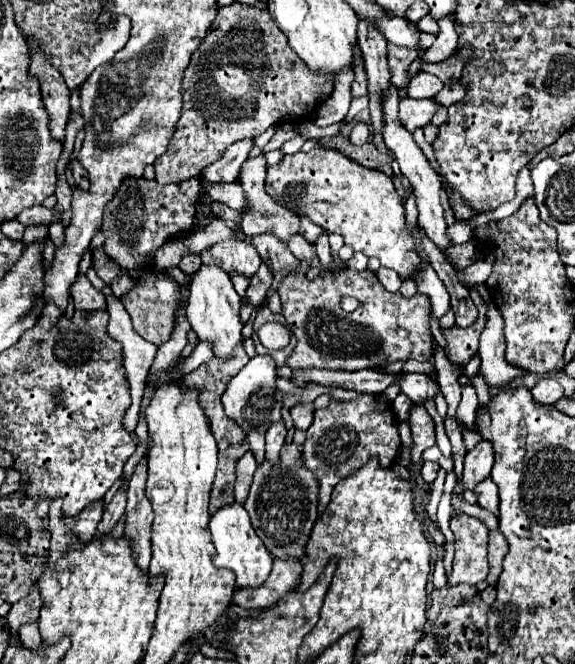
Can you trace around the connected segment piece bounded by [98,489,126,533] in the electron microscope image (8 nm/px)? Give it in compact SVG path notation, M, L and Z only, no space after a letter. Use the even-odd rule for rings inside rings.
M120 489L112 497L112 501L104 507L104 515L98 523L98 531L100 533L110 533L112 527L118 523L118 519L124 515L124 509L126 509L126 491Z

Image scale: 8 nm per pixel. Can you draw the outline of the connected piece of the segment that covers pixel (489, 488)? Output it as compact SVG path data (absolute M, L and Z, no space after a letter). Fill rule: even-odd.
M484 479L480 485L476 485L474 493L478 497L478 505L498 517L498 489L496 489L494 481Z

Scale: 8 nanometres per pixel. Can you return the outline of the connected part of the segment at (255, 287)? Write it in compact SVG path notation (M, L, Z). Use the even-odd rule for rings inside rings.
M262 263L260 269L252 275L252 283L248 287L248 303L252 303L254 307L262 305L270 285L272 285L272 269L266 263Z

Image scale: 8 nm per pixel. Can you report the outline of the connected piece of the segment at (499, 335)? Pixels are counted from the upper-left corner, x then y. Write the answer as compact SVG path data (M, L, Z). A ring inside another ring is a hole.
M484 283L478 285L468 285L470 289L476 289L480 293L480 297L486 301L486 327L480 335L480 357L482 357L482 365L480 371L484 373L486 381L490 387L502 385L518 375L524 375L522 369L516 369L514 365L508 365L504 361L504 349L506 349L506 341L504 341L504 319L500 315L500 311L496 309L496 305L492 303L490 291Z

